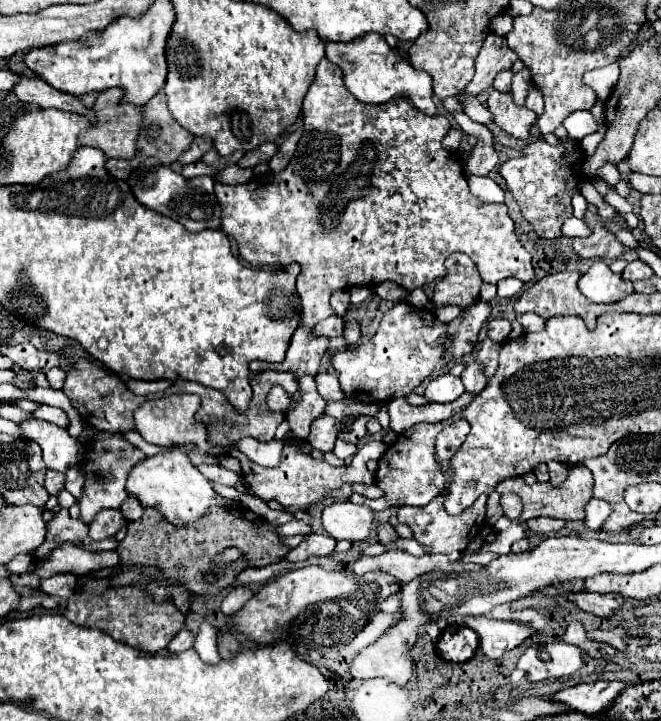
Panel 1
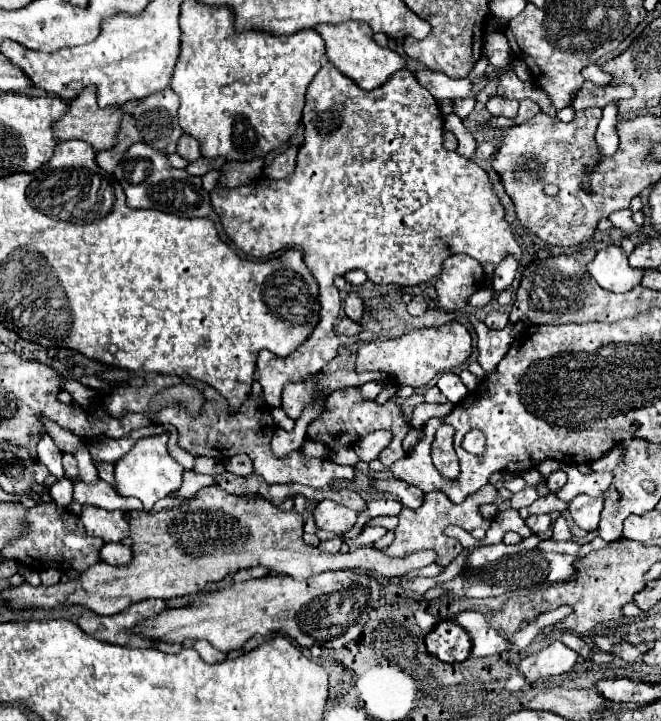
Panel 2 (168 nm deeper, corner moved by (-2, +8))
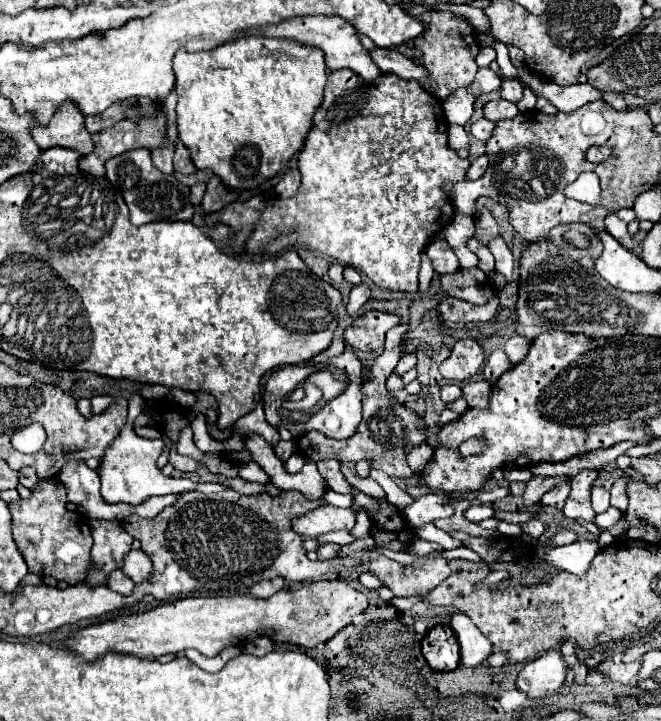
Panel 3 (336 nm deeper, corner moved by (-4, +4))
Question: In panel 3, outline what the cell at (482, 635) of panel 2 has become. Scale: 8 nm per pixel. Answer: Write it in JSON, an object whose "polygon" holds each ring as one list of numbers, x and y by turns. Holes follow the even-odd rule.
{"polygon":[[462,612,452,614,450,626,454,628,456,638,460,642,460,664,462,666,466,668,478,666,492,654,490,640,472,624,472,620,466,614]]}

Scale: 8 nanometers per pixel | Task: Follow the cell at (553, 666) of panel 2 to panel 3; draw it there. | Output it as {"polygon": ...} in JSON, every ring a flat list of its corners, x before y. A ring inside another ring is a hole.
{"polygon":[[548,650,528,662,516,680,516,688,528,698,542,698,556,692,566,678,566,664,558,650]]}

